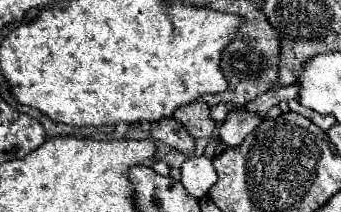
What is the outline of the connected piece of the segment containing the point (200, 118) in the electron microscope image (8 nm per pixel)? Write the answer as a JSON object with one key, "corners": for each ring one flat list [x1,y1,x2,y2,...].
{"corners":[[194,101,190,105,184,105,184,107,178,107,174,111,174,117,186,125,188,133,194,135,194,139,208,139,208,137,214,137,216,133,216,127,218,127,218,121,212,119,210,115,210,107,204,103,204,101]]}

